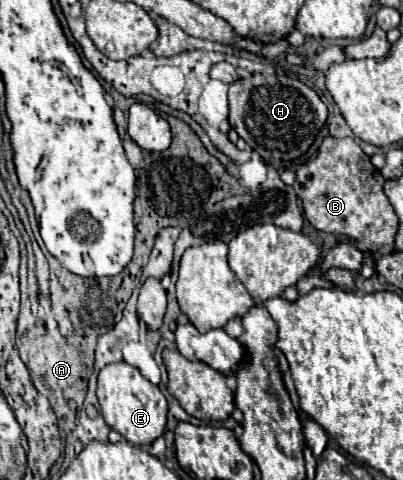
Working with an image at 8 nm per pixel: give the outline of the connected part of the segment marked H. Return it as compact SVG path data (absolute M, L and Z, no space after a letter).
M282 72L280 74L252 74L246 80L238 80L238 82L230 84L228 100L230 100L230 124L232 124L232 128L240 134L240 138L246 140L246 144L254 152L258 152L268 162L272 162L272 160L288 162L288 160L302 156L310 148L310 144L314 142L318 130L324 126L326 116L328 116L324 102L318 98L318 94L312 88L308 88L298 78L290 78Z

